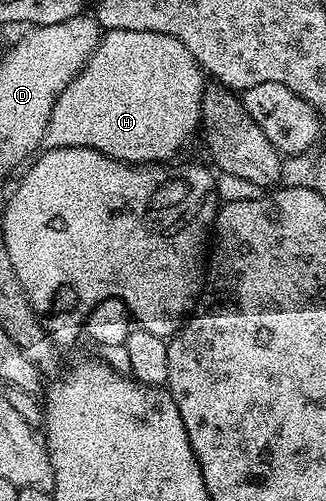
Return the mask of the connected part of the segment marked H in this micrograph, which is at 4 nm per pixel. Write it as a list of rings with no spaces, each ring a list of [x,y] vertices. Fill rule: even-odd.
[[[114,30],[104,32],[86,66],[62,90],[50,122],[46,126],[43,147],[93,148],[115,160],[127,164],[159,164],[173,159],[172,155],[192,136],[192,131],[202,124],[200,103],[206,91],[205,73],[199,64],[178,42],[178,38],[143,32],[142,30]]]

